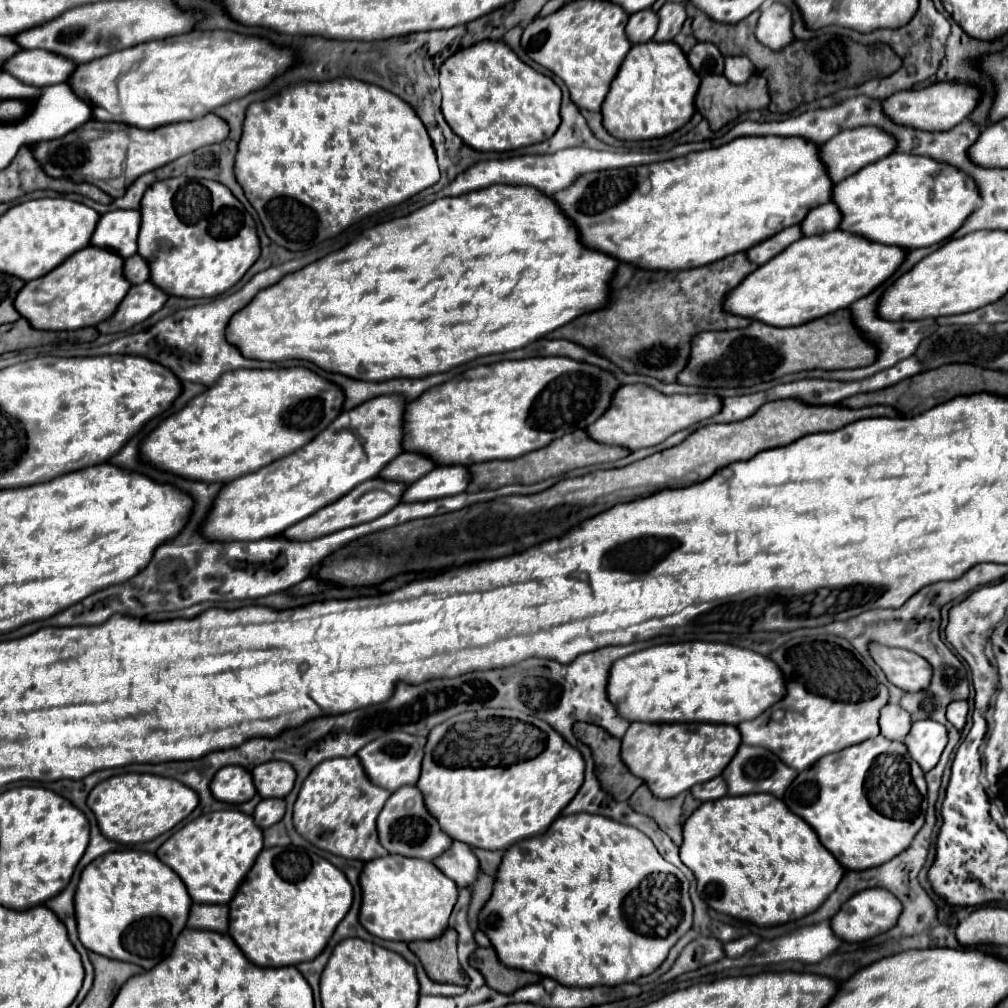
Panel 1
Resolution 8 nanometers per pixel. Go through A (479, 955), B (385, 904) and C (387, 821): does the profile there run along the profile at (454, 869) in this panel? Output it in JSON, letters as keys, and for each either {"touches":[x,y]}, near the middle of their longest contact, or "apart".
{"A":"apart","B":{"touches":[445,874]},"C":{"touches":[445,851]}}

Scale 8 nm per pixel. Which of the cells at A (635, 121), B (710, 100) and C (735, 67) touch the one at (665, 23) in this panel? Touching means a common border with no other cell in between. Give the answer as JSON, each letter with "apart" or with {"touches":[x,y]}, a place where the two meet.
{"A":{"touches":[662,41]},"B":"apart","C":"apart"}

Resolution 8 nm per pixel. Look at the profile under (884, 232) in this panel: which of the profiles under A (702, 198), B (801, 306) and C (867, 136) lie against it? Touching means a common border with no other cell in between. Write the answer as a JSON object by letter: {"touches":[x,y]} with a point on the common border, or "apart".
{"A":{"touches":[836,205]},"B":{"touches":[872,240]},"C":{"touches":[865,167]}}

